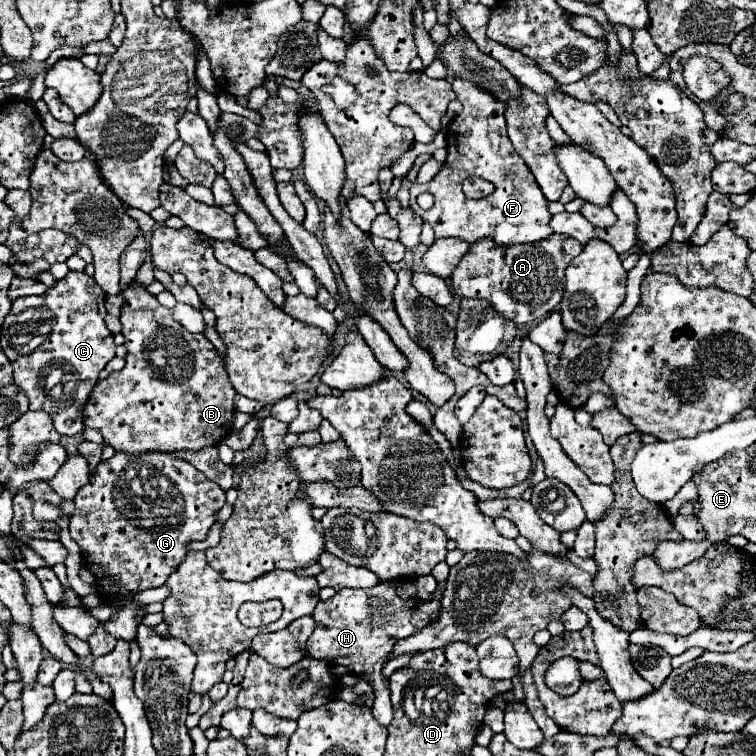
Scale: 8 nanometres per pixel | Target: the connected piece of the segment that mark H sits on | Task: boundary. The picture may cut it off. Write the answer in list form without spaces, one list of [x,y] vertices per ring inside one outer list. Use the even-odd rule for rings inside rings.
[[[380,581],[376,587],[370,589],[342,589],[332,599],[320,601],[312,613],[316,629],[306,643],[310,657],[324,659],[332,665],[344,665],[350,669],[350,673],[366,679],[374,687],[376,699],[370,711],[372,717],[382,723],[382,727],[388,727],[392,721],[388,681],[380,673],[386,655],[392,651],[392,645],[398,639],[410,637],[412,633],[420,631],[440,607],[440,599],[402,599],[398,595],[398,587],[402,583],[404,581]]]

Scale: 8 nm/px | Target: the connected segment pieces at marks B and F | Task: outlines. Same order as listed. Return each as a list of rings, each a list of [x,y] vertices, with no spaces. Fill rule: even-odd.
[[[132,281],[126,289],[120,291],[120,295],[124,297],[124,305],[120,309],[120,323],[122,323],[122,335],[124,335],[124,345],[128,349],[128,355],[126,355],[126,365],[124,369],[116,371],[116,373],[110,373],[102,383],[98,383],[98,387],[94,389],[92,397],[90,397],[90,403],[86,403],[84,407],[84,417],[86,417],[86,423],[88,427],[94,427],[98,429],[102,435],[104,435],[104,441],[108,441],[116,451],[124,451],[124,453],[148,453],[148,451],[174,451],[174,449],[192,449],[192,451],[198,451],[198,449],[204,449],[208,445],[218,445],[226,439],[226,435],[230,433],[232,429],[232,415],[234,415],[234,387],[230,385],[228,381],[228,373],[224,369],[224,359],[220,357],[220,353],[214,349],[214,345],[200,333],[190,333],[186,331],[174,317],[172,317],[172,309],[166,309],[162,307],[154,295],[148,293],[146,285],[138,283],[138,281]]]
[[[454,79],[452,89],[462,103],[462,111],[450,121],[446,131],[448,157],[430,183],[412,183],[410,209],[432,225],[436,237],[458,237],[466,243],[492,239],[498,245],[518,245],[546,239],[552,235],[552,215],[548,211],[548,201],[506,135],[504,103],[494,101],[490,93],[484,93],[470,81]],[[470,175],[478,175],[494,183],[494,193],[482,199],[464,197],[462,181]],[[424,191],[432,193],[436,199],[432,209],[420,209],[416,203],[416,197]]]

